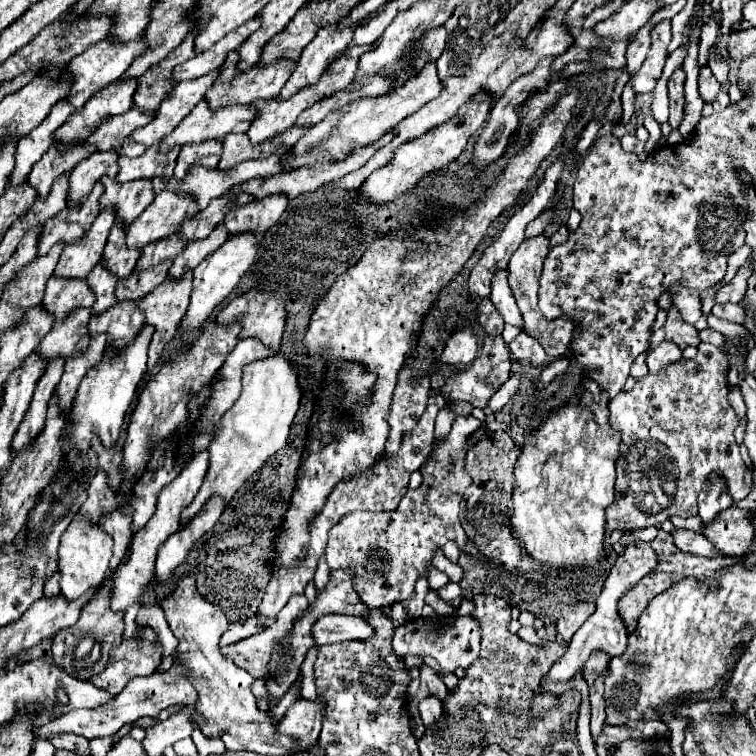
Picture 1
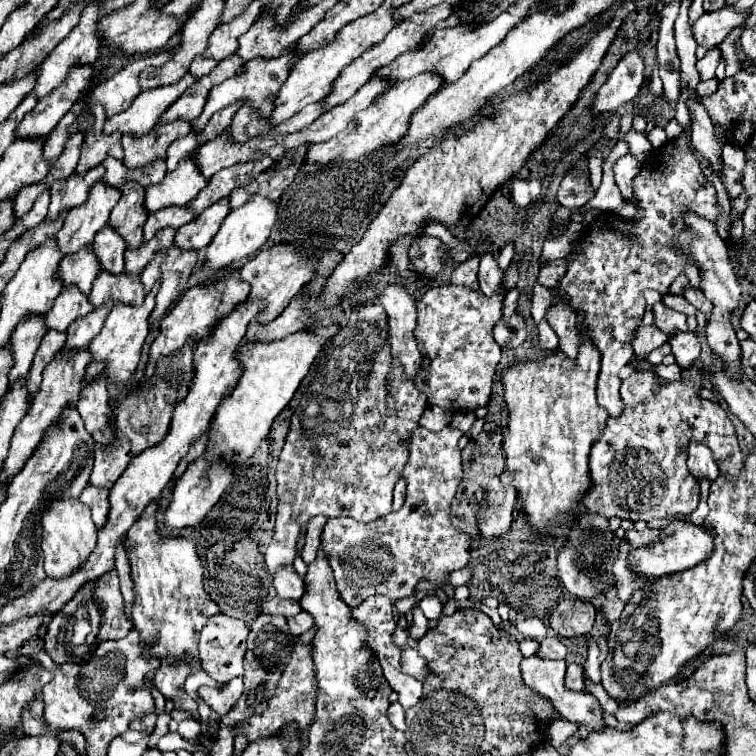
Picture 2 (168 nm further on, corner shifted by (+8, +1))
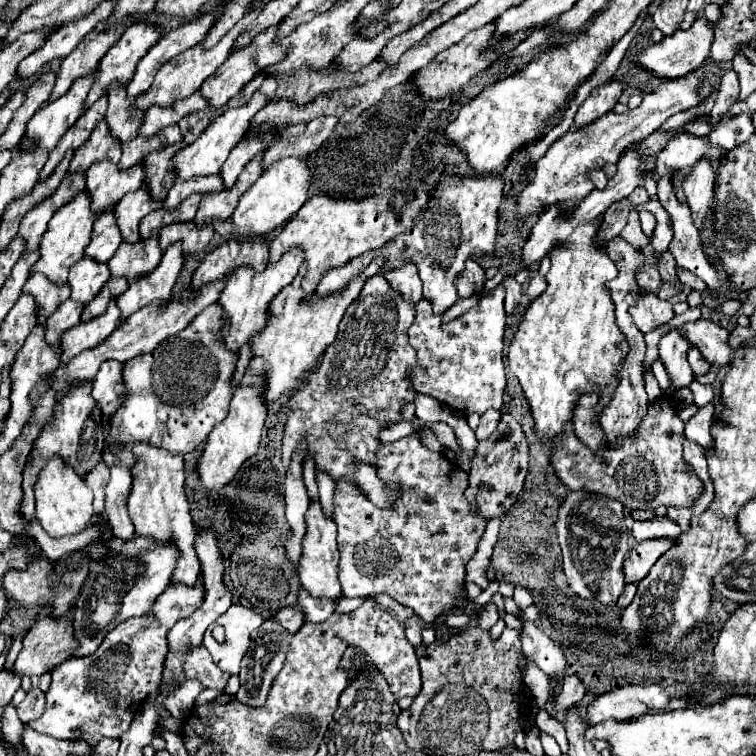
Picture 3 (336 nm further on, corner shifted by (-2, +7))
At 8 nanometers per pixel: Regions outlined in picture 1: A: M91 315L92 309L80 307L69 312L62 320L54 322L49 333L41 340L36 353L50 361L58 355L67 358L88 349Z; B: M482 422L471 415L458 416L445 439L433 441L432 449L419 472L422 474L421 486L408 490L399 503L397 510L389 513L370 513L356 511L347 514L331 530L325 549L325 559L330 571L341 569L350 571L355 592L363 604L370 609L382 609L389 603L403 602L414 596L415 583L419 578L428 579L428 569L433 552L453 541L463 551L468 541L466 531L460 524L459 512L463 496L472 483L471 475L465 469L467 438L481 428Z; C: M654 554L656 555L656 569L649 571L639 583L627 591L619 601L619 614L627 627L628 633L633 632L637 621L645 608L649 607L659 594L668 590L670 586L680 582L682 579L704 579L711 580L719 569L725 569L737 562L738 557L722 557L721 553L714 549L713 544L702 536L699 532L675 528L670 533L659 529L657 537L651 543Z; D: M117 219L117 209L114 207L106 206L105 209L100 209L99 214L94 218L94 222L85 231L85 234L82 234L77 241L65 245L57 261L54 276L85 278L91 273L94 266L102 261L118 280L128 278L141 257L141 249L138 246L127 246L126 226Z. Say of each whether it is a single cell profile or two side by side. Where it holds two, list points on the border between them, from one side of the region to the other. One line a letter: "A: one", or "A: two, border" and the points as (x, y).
A: one
B: one
C: two, border (670, 532), (672, 543), (678, 549), (706, 557), (721, 557)
D: two, border (116, 219), (109, 230), (107, 240), (102, 249), (102, 260)

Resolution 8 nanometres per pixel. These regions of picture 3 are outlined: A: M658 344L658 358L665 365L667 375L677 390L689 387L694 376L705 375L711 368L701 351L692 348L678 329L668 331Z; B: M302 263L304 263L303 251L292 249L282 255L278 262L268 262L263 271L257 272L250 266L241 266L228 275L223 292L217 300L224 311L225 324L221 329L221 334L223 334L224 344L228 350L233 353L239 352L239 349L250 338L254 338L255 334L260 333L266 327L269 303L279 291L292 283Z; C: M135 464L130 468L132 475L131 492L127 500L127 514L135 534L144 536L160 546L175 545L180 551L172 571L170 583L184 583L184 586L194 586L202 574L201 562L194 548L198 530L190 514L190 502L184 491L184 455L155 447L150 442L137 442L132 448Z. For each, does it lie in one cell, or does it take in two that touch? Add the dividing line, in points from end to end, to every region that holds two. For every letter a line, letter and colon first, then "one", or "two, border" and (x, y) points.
A: two, border (691, 347), (686, 352), (686, 360), (694, 375)
B: one
C: one

